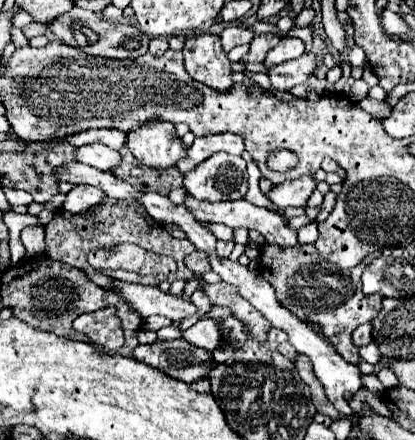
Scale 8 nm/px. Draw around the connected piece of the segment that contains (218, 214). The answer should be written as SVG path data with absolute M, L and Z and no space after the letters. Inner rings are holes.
M186 195L186 201L188 209L200 219L200 221L208 221L208 223L222 223L226 227L246 227L246 229L256 229L264 235L266 243L274 243L274 245L280 245L280 247L294 247L298 243L298 231L292 229L284 217L280 217L278 213L272 213L264 207L256 207L252 205L250 201L246 199L240 199L240 201L224 201L224 203L206 203L206 201L196 201L192 195Z

